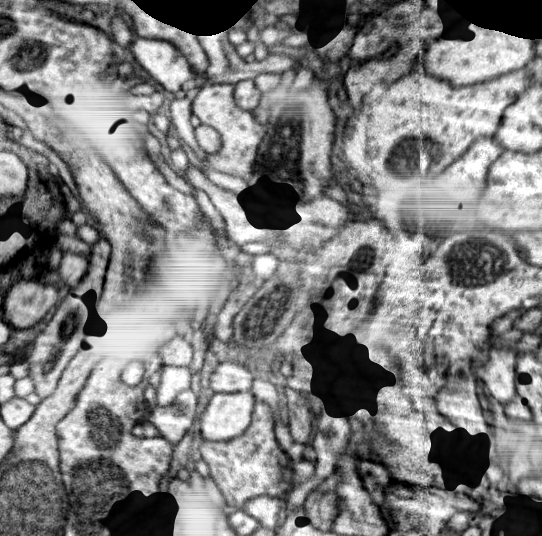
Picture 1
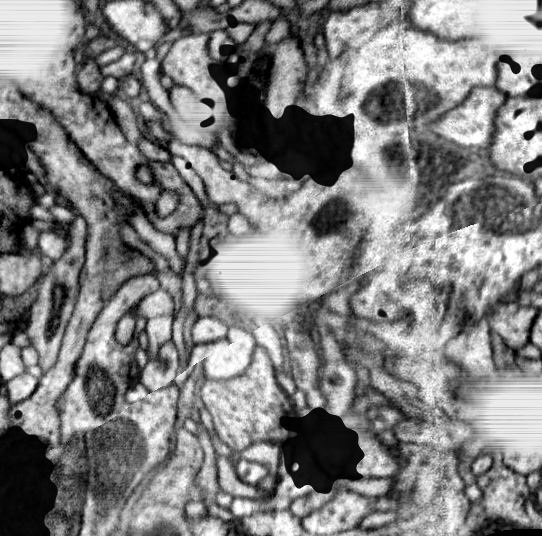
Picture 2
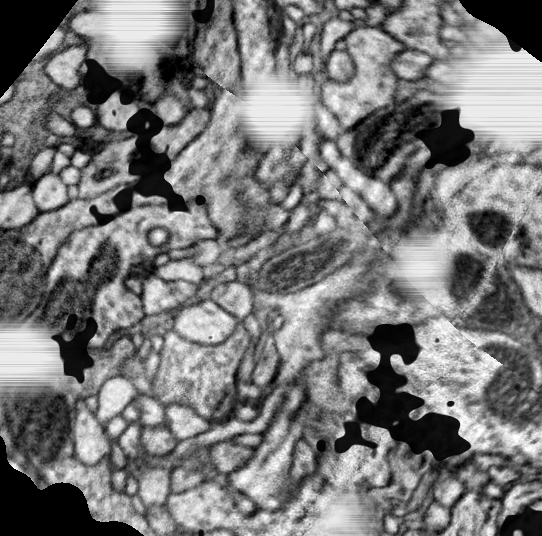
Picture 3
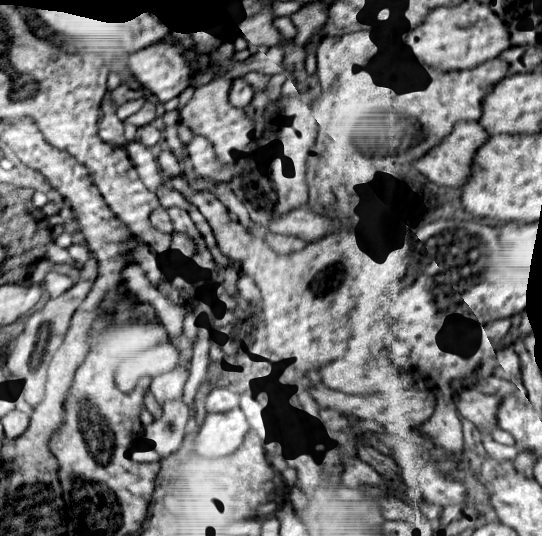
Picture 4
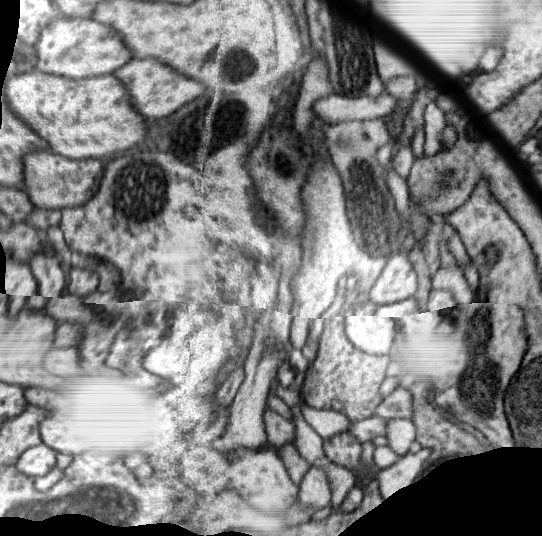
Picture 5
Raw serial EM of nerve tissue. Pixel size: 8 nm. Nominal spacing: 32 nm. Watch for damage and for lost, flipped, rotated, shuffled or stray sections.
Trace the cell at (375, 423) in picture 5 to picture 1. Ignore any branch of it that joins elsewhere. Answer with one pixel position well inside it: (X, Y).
(243, 525)

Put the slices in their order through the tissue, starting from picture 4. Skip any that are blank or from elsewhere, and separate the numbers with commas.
4, 2, 1, 3, 5

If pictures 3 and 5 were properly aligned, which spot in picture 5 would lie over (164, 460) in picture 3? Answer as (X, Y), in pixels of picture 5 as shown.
(323, 462)

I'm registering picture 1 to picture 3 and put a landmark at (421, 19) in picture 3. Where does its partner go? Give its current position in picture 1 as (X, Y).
(222, 55)

